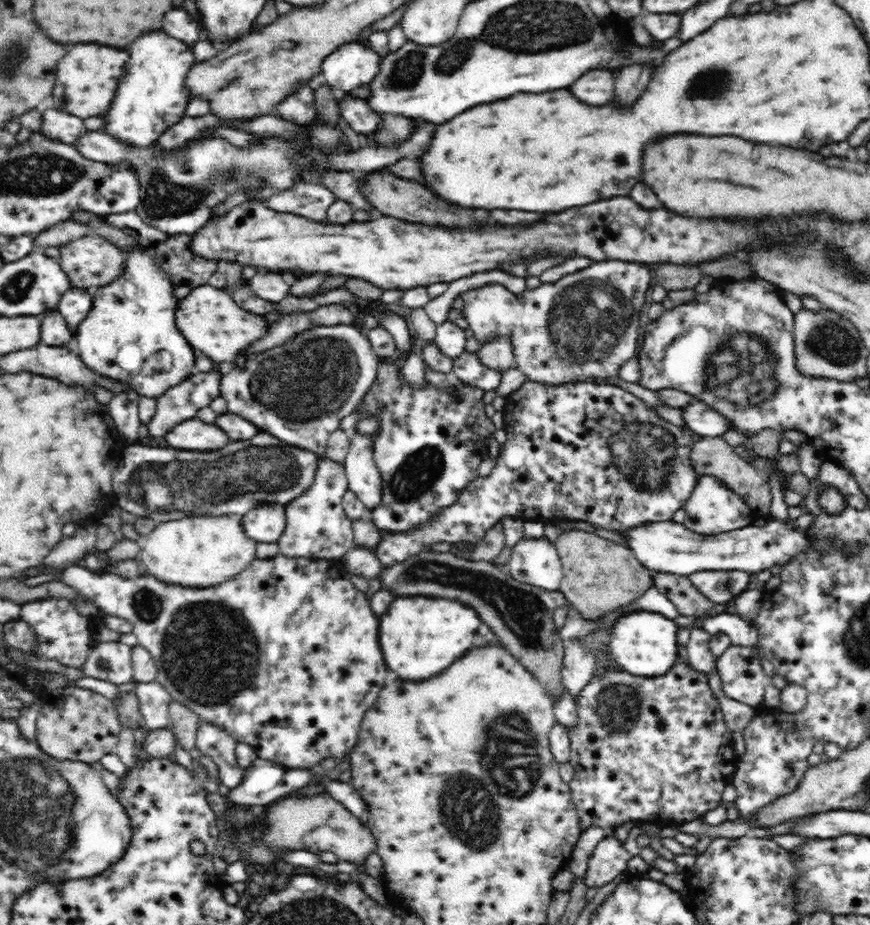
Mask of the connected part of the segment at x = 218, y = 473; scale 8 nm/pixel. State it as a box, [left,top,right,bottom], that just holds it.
[112,431,320,522]

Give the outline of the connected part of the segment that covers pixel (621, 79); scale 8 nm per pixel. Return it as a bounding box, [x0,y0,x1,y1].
[615,64,653,106]

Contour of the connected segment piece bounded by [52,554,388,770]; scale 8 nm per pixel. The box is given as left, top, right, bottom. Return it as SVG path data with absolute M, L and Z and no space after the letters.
M282 554L270 559L256 558L248 568L232 577L232 580L214 585L212 588L198 590L166 585L148 572L133 579L125 579L119 574L106 573L103 570L93 572L83 564L64 567L52 581L60 581L72 587L72 590L80 593L84 600L94 605L101 614L130 622L132 633L137 636L138 645L143 646L152 655L157 669L156 681L168 691L175 702L197 713L200 722L221 726L239 743L249 744L258 757L272 761L285 769L311 769L327 758L332 758L336 764L348 758L350 760L352 749L357 745L363 716L370 707L374 706L380 691L384 688L388 667L385 666L379 641L379 615L372 610L366 593L356 588L337 560L289 557Z

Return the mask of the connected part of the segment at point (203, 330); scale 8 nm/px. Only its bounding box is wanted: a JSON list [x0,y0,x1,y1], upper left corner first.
[175,285,268,364]

